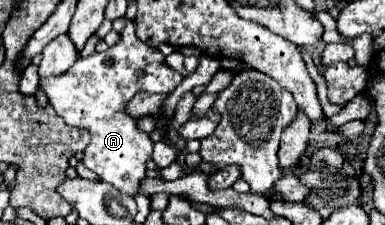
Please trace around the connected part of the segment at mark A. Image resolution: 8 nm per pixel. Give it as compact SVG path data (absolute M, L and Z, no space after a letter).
M128 20L120 42L106 52L78 58L70 70L56 78L40 78L38 88L68 126L90 132L92 142L84 150L82 164L124 194L136 196L140 180L146 176L146 160L152 154L152 140L136 128L136 120L124 112L126 102L140 90L170 94L182 82L182 74L166 66L164 56L136 38L136 26Z

